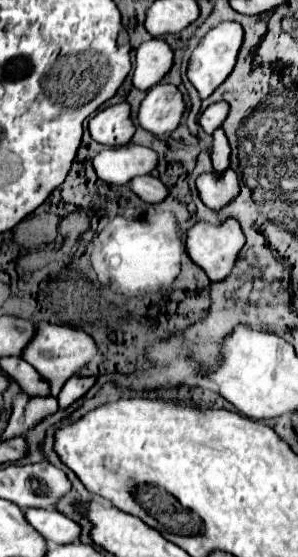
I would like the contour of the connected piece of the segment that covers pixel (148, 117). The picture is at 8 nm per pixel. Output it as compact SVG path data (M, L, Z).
M156 84L146 90L138 108L138 124L152 134L170 134L184 112L184 100L174 84Z

